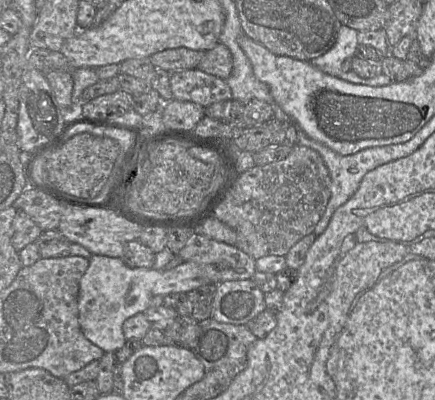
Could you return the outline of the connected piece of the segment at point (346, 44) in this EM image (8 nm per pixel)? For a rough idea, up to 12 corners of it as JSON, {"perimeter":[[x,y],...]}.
{"perimeter":[[341,26],[333,47],[309,62],[322,72],[367,86],[392,81],[361,78],[350,68],[358,31]]}

